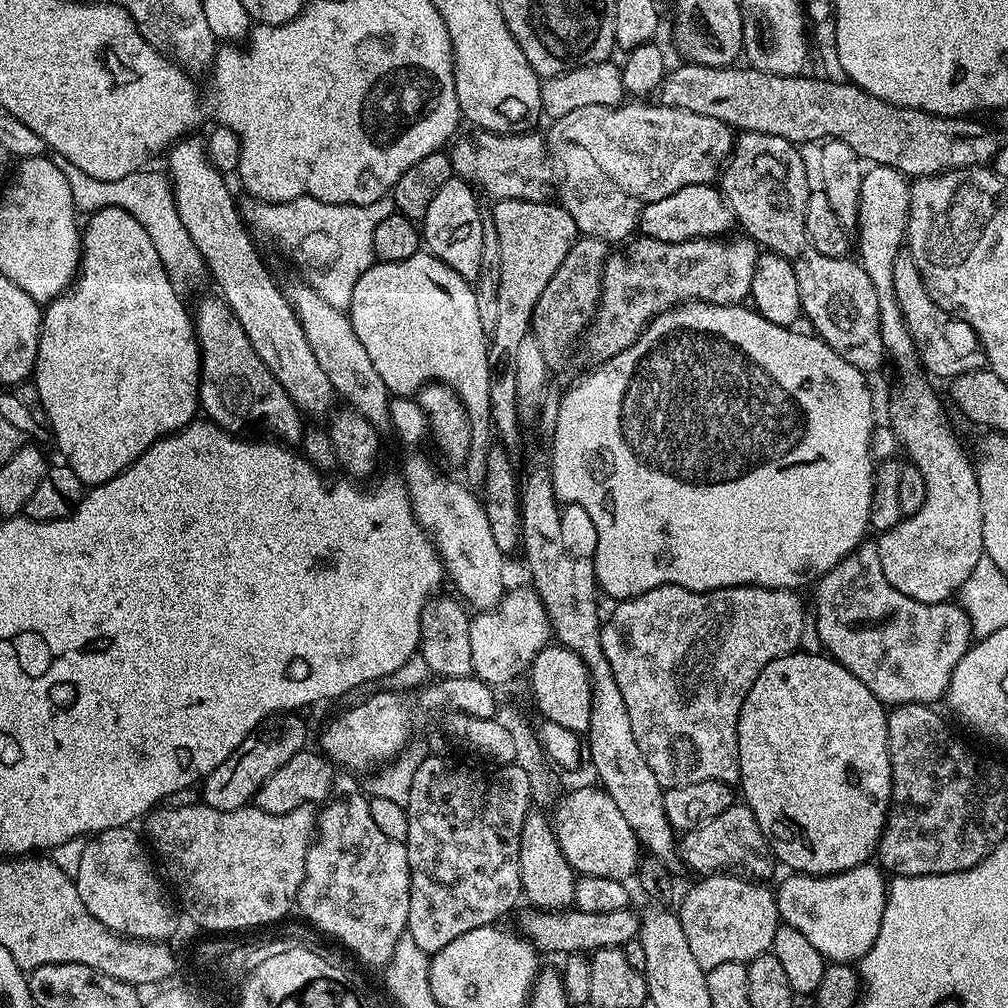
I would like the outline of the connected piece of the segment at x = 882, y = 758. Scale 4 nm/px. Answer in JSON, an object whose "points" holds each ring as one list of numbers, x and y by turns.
{"points":[[797,650,791,652,789,656,782,658,774,658,774,662,770,662,766,666,766,670,762,670,758,674,758,678,754,678,754,686,750,686,750,690,746,694,746,698,742,702,742,710,740,717,736,723,736,737,738,738,738,754,740,755,740,778,738,781,738,788,744,791,742,796,743,803,747,804,748,808,754,814,754,818,758,822,758,826,764,832,764,837,767,838,768,843,772,849,773,857,777,861,780,860,796,874,803,874,806,876,835,876,837,872,849,872,851,868,857,868,860,864,869,863,873,859,874,853,877,851,880,843,880,836,884,833,884,823,888,820,888,806,892,802,892,771,890,770,890,750,888,749,888,712,885,705,881,704,878,697,870,694,870,690,866,690,866,686,858,678,854,678,854,674,850,674,850,670,846,670,841,666,837,660,832,659,827,654,820,652,805,652]]}

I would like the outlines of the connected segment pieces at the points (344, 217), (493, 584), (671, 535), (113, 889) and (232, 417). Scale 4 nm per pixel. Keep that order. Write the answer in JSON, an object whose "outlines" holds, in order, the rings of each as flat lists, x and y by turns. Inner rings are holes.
{"outlines":[[[299,196,281,204,244,198,238,207,241,217,253,229,256,227,262,235,269,236,308,275,307,287,341,310,351,306,358,278,374,263,374,226,394,210,388,198,369,204,327,204,313,196]],[[420,460,405,462,402,479,416,521,428,533,429,540,436,545,440,561,444,563,445,573,450,580,452,576,453,586,461,592,459,595,469,605,480,604,476,606,496,606,499,600,503,601,506,596,506,587,504,588,506,553,494,542,490,520,484,509,485,501,469,488,467,483,459,479,447,480]],[[681,304,655,316,629,348,603,361,593,376,586,377,577,386,576,396,561,395,556,433,550,441,552,485,557,500,565,505,577,504,596,527,594,563,596,582,603,595,605,592,619,602,663,584,677,584,695,592,741,586,800,590,807,580,819,580,865,539,864,531,870,528,868,515,874,471,870,451,874,408,812,408,812,404,860,404,860,400,852,400,852,392,844,392,844,384,836,384,839,354,815,334,803,336,792,331,796,330,774,324,748,306]],[[128,826,108,828,85,843,82,862,74,874,76,889,86,910,113,932,134,940,164,942,176,928,176,916,164,897,165,881,156,877,148,861,150,852,145,841,140,841,132,830]],[[219,295,206,297,196,312,194,308,194,327,200,344,198,404,203,415,224,432,240,434,243,428,269,428,276,432,277,441,299,445,304,438,305,417,266,362,258,358,254,346,250,346,250,338,246,338,246,330,242,330,238,318]]]}

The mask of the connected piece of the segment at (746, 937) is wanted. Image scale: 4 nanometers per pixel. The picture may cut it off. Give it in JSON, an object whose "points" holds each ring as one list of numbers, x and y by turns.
{"points":[[708,874,697,880,700,881,685,894,678,907,678,915,682,922,682,934,686,934,686,942,690,945,690,954,694,954,694,962,698,962,700,968,707,970,722,966,722,962,747,962,771,949,774,934,782,921,775,891,764,885,767,883,740,874]]}

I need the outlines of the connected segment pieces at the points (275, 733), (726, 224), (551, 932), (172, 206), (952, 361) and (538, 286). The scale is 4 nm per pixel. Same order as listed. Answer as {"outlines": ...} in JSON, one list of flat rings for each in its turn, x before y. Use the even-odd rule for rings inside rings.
{"outlines":[[[284,714,273,719,267,726,251,732,242,742,242,746,238,746,238,750,234,750,234,754,230,754,230,758,222,762,222,766,218,766,210,775,203,777,203,803,214,810,238,810,249,807,250,801,266,782,266,778,270,778,274,770,282,770,282,766,286,766,286,762,290,762,294,754,305,751,307,744,304,743,308,740,308,728,300,716,303,715]],[[691,184,658,202,648,204,638,217,638,228,645,236,653,236,655,240,666,242,682,242,683,240,703,240,705,238,724,238,729,235,731,228,737,227,736,215,733,214,731,206,725,200,723,192,719,187,712,184]],[[631,907,610,910,610,914,586,914,579,910,546,912,527,910,520,916,519,931,537,949,563,954,591,954,597,948,618,948,637,939,640,934,641,917,632,913]],[[70,163,63,165,66,182,70,182,70,194,77,213,91,214,103,208,121,208,126,210,150,234,150,242,154,242,154,250,158,250,158,258,166,270,166,274,177,289,185,290,205,271,206,265,200,257,186,226,182,226,182,218,178,218,178,210,172,193,172,182,163,171,148,172,141,170,132,172,126,178,117,180,99,180,90,178,78,166]],[[902,254,894,262,894,294,898,300,898,306,902,310,902,318,906,320,906,326,910,332,910,338,914,340,916,352,920,355,920,364,925,373,933,372,936,376,946,376,953,378,964,375,970,371,978,371,985,367,984,350,980,347,980,339,976,337,976,332,966,321,957,318,951,312,944,312,930,298,926,286,920,277,918,266,913,262,911,256]],[[497,200,490,213,498,232,501,255,501,281,498,282,498,323,490,335,488,362,493,373,513,367,518,358,522,338,530,334,534,306,546,290,546,282,554,278,554,270,562,266,566,254,578,239,574,218,556,202,538,200]]]}

